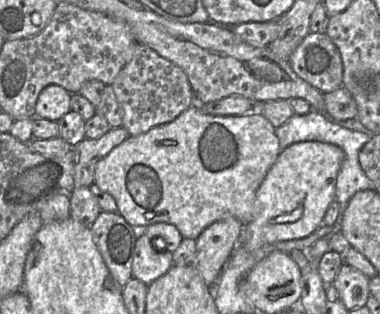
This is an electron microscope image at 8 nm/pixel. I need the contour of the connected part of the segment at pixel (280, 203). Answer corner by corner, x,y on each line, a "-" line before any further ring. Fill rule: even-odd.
318,141
297,142
282,150
257,191
258,215
243,229
242,247
254,251
277,242
302,239
316,232
324,222
328,207
336,200
336,181
344,157
340,147

